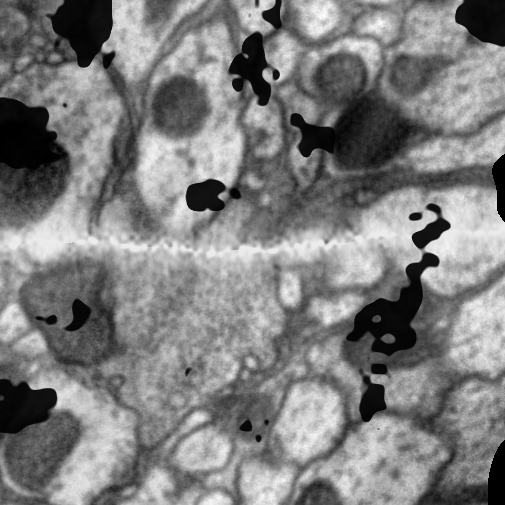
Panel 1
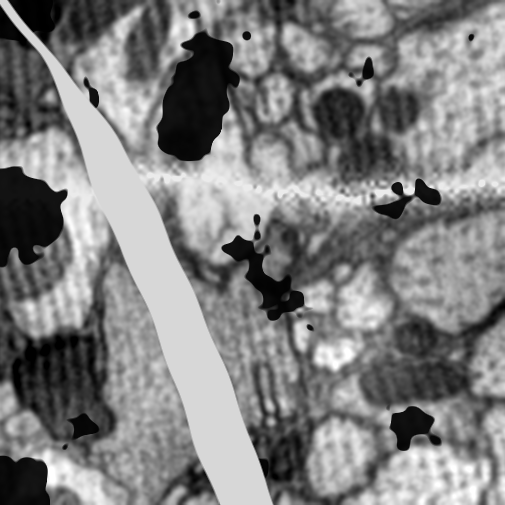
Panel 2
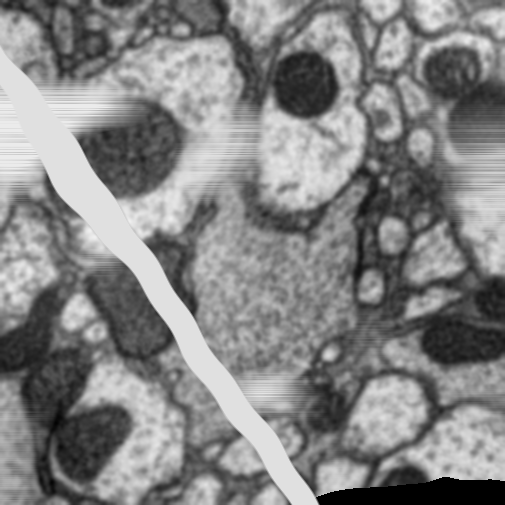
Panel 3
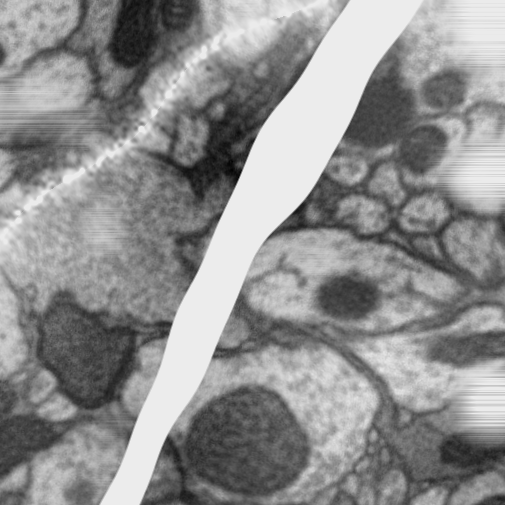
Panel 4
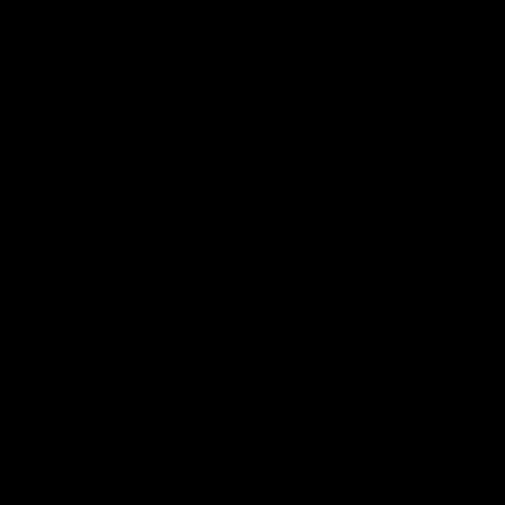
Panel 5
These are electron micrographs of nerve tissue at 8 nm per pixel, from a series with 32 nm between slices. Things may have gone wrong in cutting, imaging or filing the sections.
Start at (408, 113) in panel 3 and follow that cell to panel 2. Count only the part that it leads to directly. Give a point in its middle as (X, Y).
(307, 149)

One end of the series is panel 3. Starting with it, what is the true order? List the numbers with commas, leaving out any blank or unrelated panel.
3, 1, 4, 2

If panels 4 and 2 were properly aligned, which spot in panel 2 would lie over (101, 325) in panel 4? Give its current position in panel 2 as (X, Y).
(92, 376)

